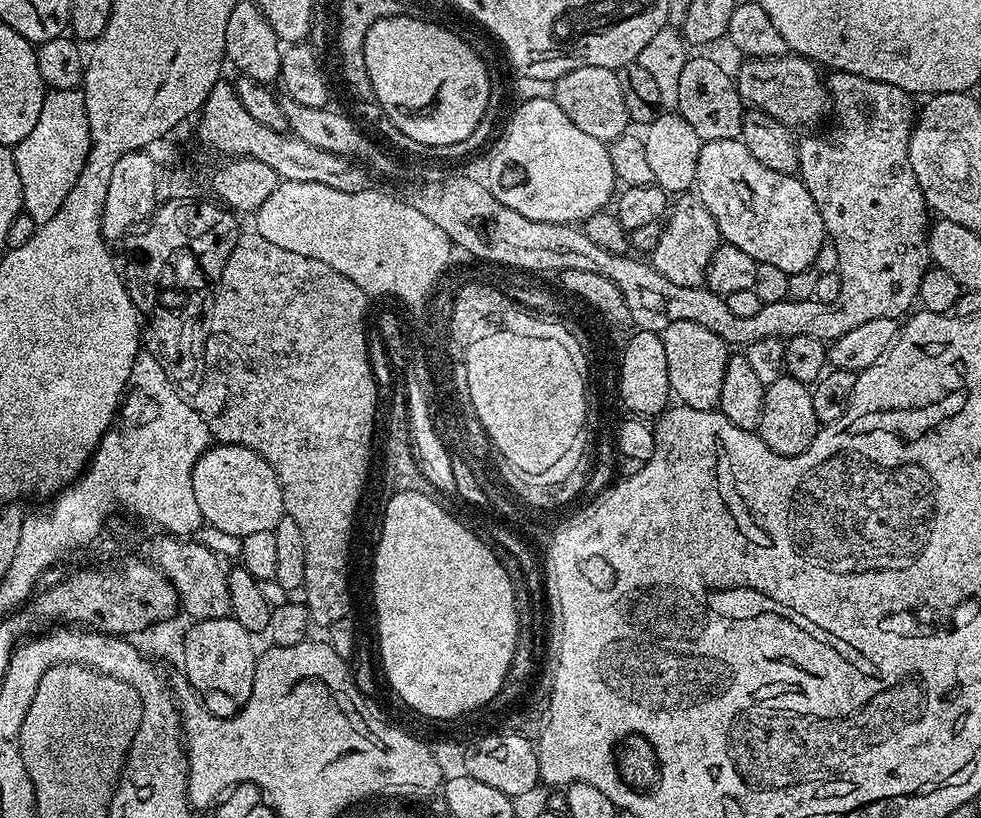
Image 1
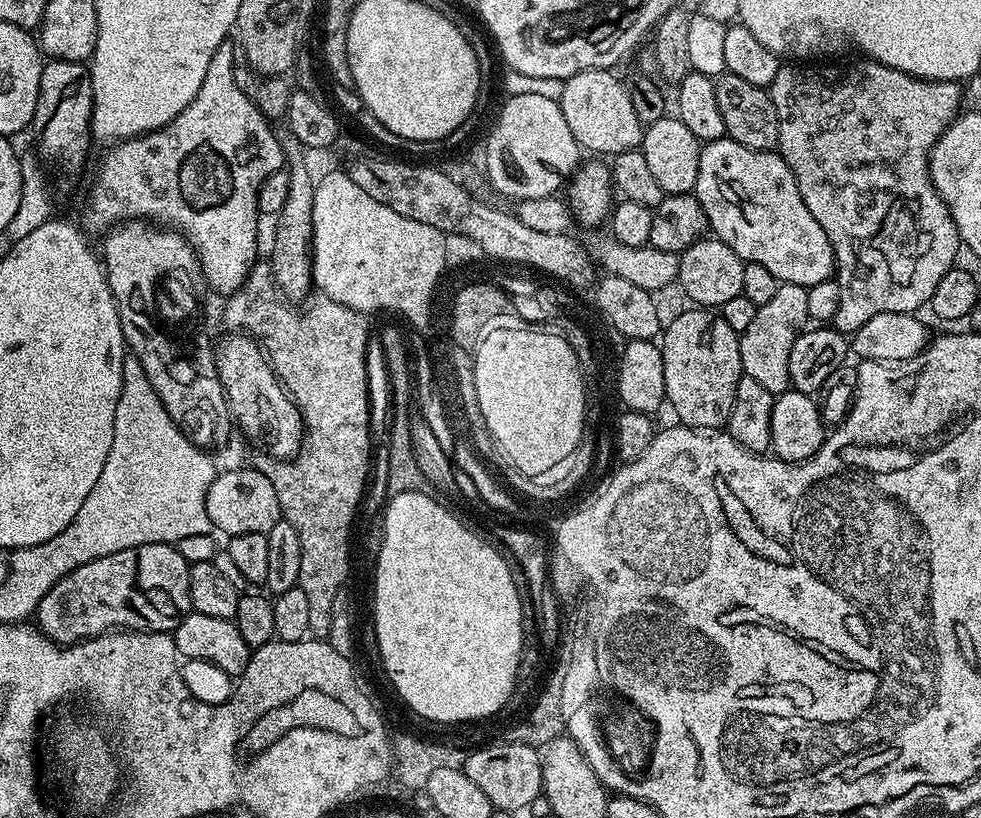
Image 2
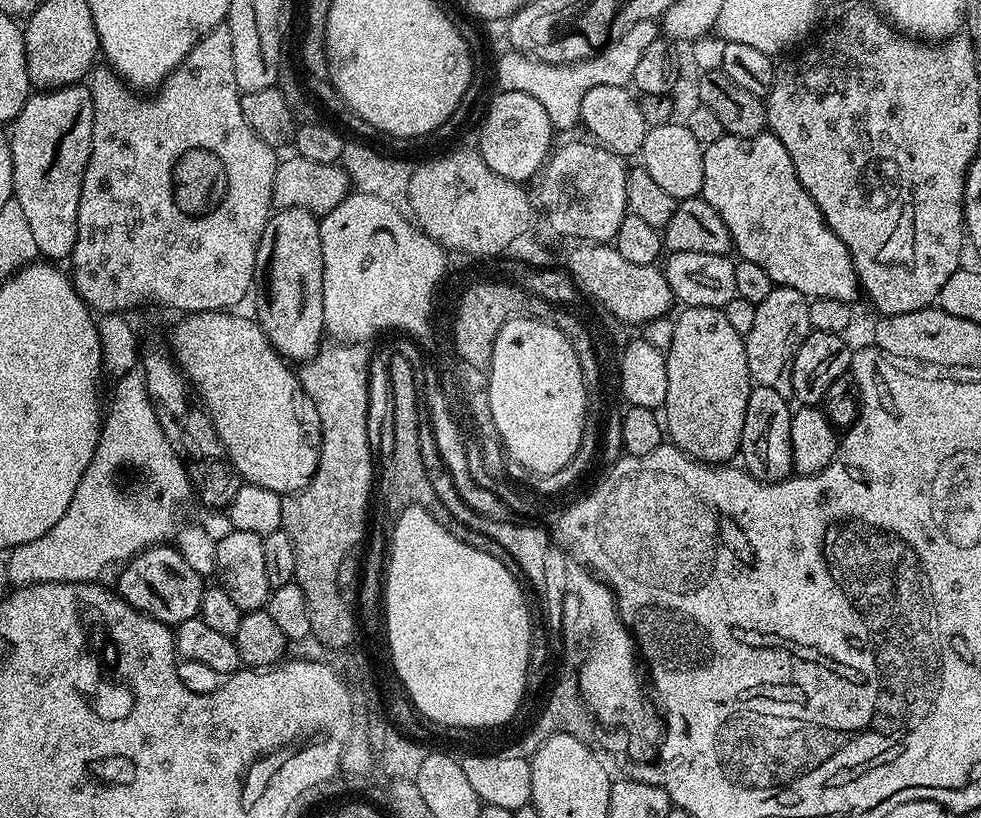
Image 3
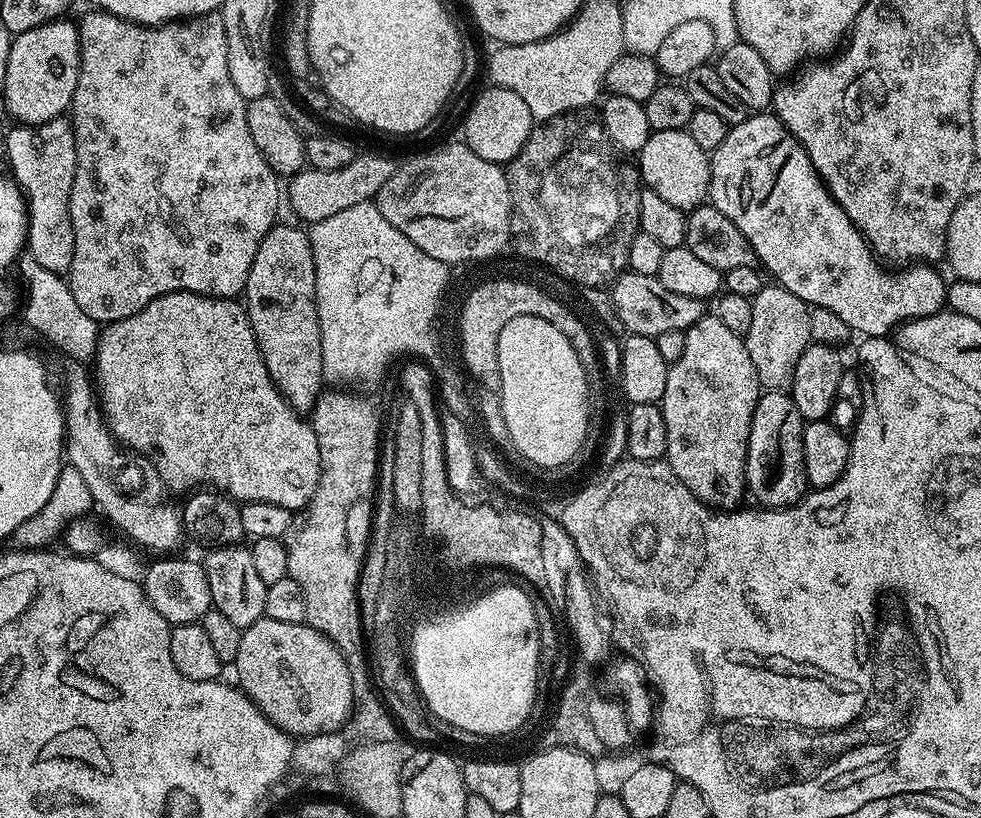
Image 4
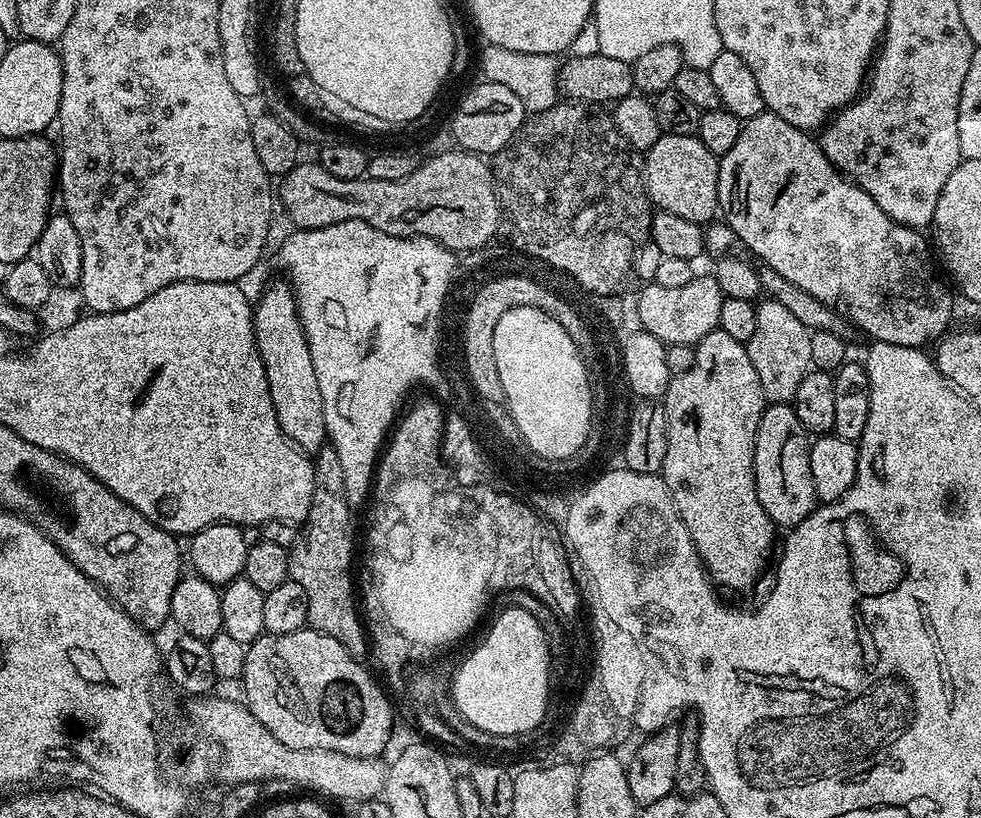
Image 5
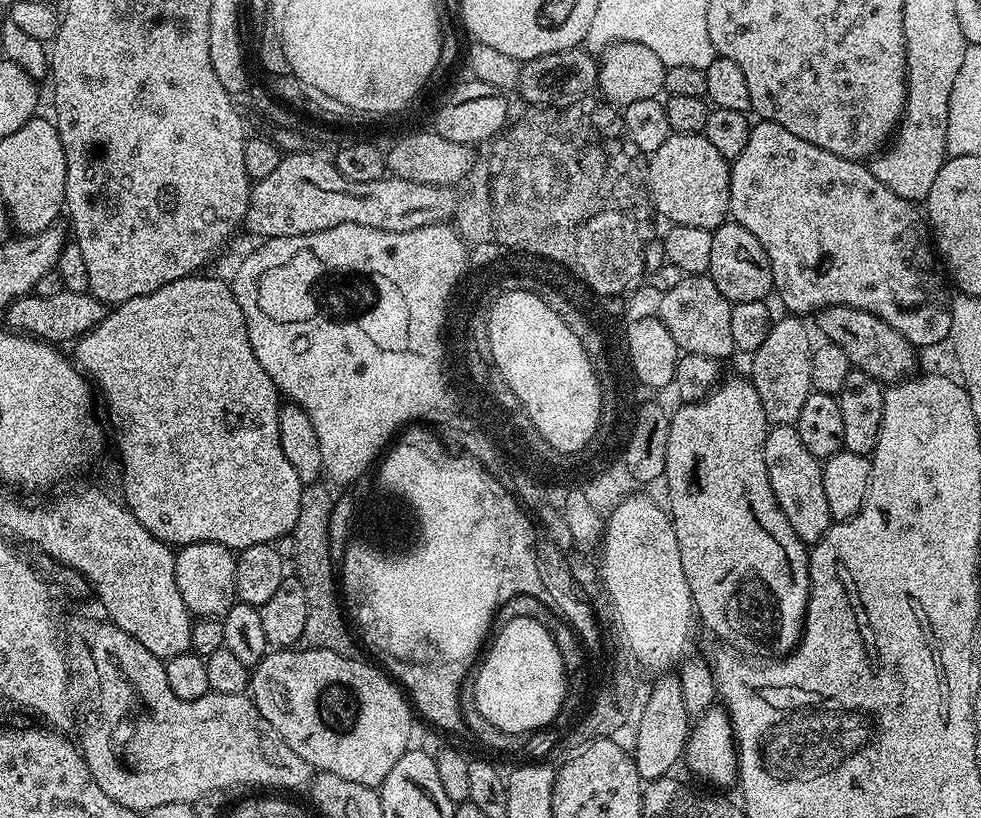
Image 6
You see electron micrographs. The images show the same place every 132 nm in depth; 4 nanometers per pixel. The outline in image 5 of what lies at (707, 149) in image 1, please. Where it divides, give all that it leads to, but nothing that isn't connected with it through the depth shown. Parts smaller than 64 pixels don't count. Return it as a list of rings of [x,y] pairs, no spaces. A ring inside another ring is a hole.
[[[765,110],[743,121],[738,142],[719,161],[718,198],[723,223],[732,227],[737,241],[743,247],[745,244],[753,257],[760,256],[763,267],[778,270],[786,282],[806,290],[818,302],[826,302],[853,329],[861,328],[873,336],[873,341],[924,348],[949,331],[954,292],[936,273],[938,264],[930,244],[928,249],[924,241],[925,233],[894,222],[866,190],[839,172],[809,133]]]

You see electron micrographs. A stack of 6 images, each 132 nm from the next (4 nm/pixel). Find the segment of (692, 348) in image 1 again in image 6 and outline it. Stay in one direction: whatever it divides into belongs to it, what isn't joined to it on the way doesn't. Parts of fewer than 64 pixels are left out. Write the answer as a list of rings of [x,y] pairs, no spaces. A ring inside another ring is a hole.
[[[751,379],[726,380],[703,399],[695,403],[685,403],[670,416],[666,462],[662,477],[662,484],[668,487],[666,511],[671,519],[674,534],[678,538],[678,554],[682,554],[682,570],[686,570],[686,578],[699,623],[703,627],[705,624],[718,639],[733,644],[740,652],[757,652],[760,655],[757,657],[760,658],[783,658],[799,644],[800,637],[804,635],[804,619],[812,585],[808,573],[809,549],[794,534],[794,526],[786,522],[786,514],[782,514],[774,498],[774,490],[770,490],[770,478],[766,474],[766,458],[764,457],[764,440],[768,436],[770,425],[766,418],[766,410],[762,410],[762,398],[758,398],[758,390],[754,390]]]

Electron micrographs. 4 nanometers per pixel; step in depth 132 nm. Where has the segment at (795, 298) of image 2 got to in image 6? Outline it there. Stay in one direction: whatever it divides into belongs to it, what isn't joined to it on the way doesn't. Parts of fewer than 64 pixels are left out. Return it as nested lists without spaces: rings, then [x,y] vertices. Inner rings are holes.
[[[784,314],[784,317],[773,323],[770,334],[758,346],[756,352],[751,353],[752,373],[750,379],[754,390],[758,390],[758,398],[762,398],[762,410],[766,410],[766,418],[769,425],[778,424],[795,425],[798,414],[802,414],[802,405],[806,402],[808,395],[814,390],[810,378],[810,362],[812,361],[812,350],[814,340],[808,337],[808,328],[803,324],[801,317],[796,314]]]

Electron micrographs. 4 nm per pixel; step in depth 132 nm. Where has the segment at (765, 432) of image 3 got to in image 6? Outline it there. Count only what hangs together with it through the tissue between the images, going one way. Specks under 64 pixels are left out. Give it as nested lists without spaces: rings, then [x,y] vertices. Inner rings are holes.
[[[791,424],[769,427],[768,436],[764,440],[764,457],[766,474],[770,478],[770,490],[774,490],[774,498],[782,514],[786,514],[786,522],[794,526],[794,534],[805,546],[817,544],[828,527],[834,523],[830,505],[822,490],[821,461],[814,454],[810,454],[806,446],[802,446],[802,438],[798,438],[795,427]]]

